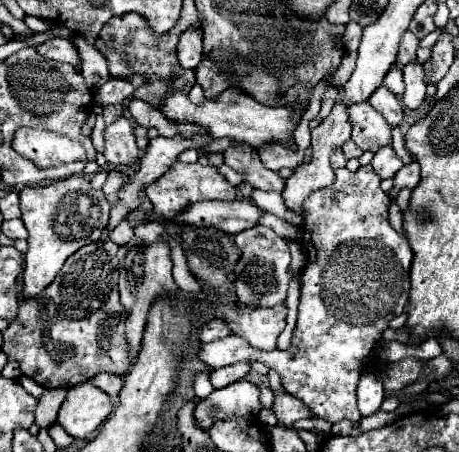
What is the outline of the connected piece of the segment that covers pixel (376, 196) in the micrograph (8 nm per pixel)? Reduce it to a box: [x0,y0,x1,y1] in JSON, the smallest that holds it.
[198,166,412,424]

